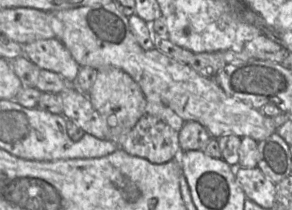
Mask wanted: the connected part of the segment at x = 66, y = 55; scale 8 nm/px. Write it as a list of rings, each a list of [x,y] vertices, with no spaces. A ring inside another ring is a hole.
[[[58,38],[36,40],[24,46],[24,56],[40,69],[55,72],[74,82],[80,66]]]

